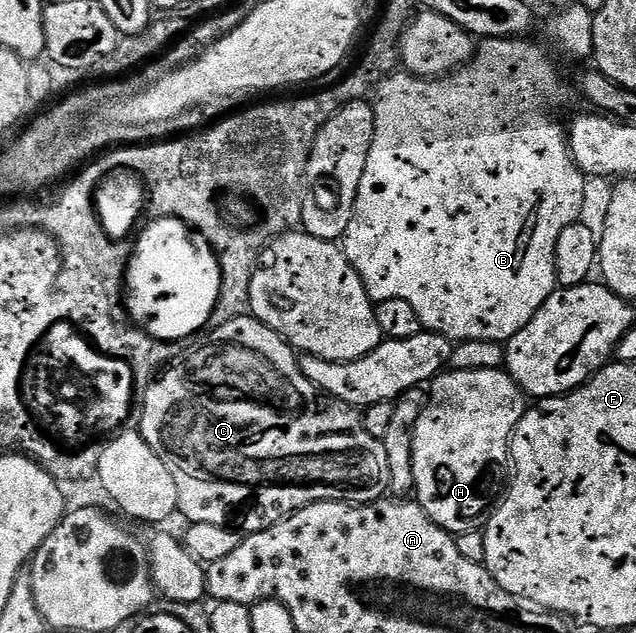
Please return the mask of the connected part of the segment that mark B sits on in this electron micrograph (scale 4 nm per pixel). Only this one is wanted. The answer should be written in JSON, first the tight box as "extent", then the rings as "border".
{"extent":[341,38,588,344],"border":[[[489,38],[489,39],[486,39],[486,40],[483,40],[483,41],[480,41],[480,42],[479,42],[479,43],[478,43],[478,46],[477,46],[477,49],[476,49],[476,52],[475,52],[475,57],[474,57],[474,58],[472,58],[472,59],[471,59],[471,61],[470,61],[470,62],[468,62],[468,63],[467,63],[467,65],[466,65],[466,66],[461,66],[461,67],[459,67],[459,69],[458,69],[458,70],[456,70],[456,71],[454,71],[454,72],[452,72],[452,73],[450,73],[450,74],[448,74],[448,75],[446,75],[446,76],[444,76],[444,77],[442,77],[442,78],[416,78],[416,77],[415,77],[415,75],[414,75],[414,74],[409,74],[409,73],[406,73],[406,72],[396,72],[396,73],[394,73],[394,74],[392,74],[392,75],[391,75],[391,77],[390,77],[390,78],[387,78],[387,79],[386,79],[386,80],[384,80],[384,81],[383,81],[383,85],[382,85],[382,86],[380,86],[380,87],[378,87],[378,90],[377,90],[377,95],[378,95],[378,94],[379,94],[379,99],[377,99],[377,100],[376,100],[376,99],[374,99],[374,102],[373,102],[373,105],[374,105],[374,107],[375,107],[375,131],[374,131],[374,132],[373,132],[373,144],[372,144],[372,145],[371,145],[371,147],[370,147],[370,148],[369,148],[369,160],[368,160],[368,161],[367,161],[367,163],[366,163],[366,164],[365,164],[365,176],[361,176],[361,188],[357,188],[357,204],[356,204],[356,205],[355,205],[355,207],[354,207],[354,208],[353,208],[353,220],[349,220],[349,228],[348,228],[348,229],[347,229],[347,230],[346,230],[346,231],[345,231],[345,232],[344,232],[344,233],[343,233],[343,236],[342,236],[342,239],[341,239],[341,245],[342,245],[342,247],[343,247],[343,254],[344,254],[344,256],[346,256],[346,257],[347,257],[347,259],[348,259],[348,260],[349,260],[349,264],[353,264],[353,268],[354,268],[354,269],[355,269],[355,271],[356,271],[356,272],[358,272],[358,273],[359,273],[359,275],[360,275],[360,276],[361,276],[361,280],[362,280],[362,281],[363,281],[363,283],[364,283],[364,284],[365,284],[365,288],[366,288],[366,289],[367,289],[367,294],[368,294],[368,295],[369,295],[369,297],[370,297],[370,298],[371,298],[371,300],[372,300],[372,302],[374,302],[374,303],[376,303],[376,302],[384,302],[384,301],[385,301],[385,300],[405,300],[405,301],[406,301],[406,302],[408,302],[408,303],[409,303],[409,305],[411,305],[411,307],[413,307],[413,308],[414,308],[414,310],[416,310],[416,312],[417,312],[417,316],[421,316],[421,324],[422,324],[422,325],[423,325],[423,329],[424,329],[424,331],[427,331],[427,332],[430,332],[430,333],[433,333],[433,334],[440,334],[440,335],[441,335],[441,336],[445,336],[445,337],[446,337],[446,338],[447,338],[447,339],[449,339],[449,341],[450,341],[450,342],[451,342],[451,343],[453,343],[453,344],[458,344],[458,343],[461,343],[461,342],[468,342],[468,341],[469,341],[469,340],[489,340],[489,341],[490,341],[490,342],[502,342],[502,343],[504,343],[504,344],[506,344],[506,342],[508,342],[508,341],[509,341],[509,339],[510,339],[510,338],[512,338],[512,337],[513,337],[513,336],[517,336],[517,332],[521,332],[521,328],[525,328],[525,324],[529,324],[529,320],[533,320],[533,316],[534,316],[534,315],[535,315],[535,313],[536,313],[536,312],[538,312],[538,311],[539,311],[539,309],[540,309],[540,308],[541,308],[541,304],[545,304],[545,300],[546,300],[546,299],[547,299],[547,298],[548,298],[548,297],[549,297],[549,295],[551,295],[551,294],[554,294],[554,293],[555,293],[555,291],[556,291],[556,289],[557,289],[557,283],[556,283],[556,280],[555,280],[555,253],[556,253],[556,252],[557,252],[557,239],[559,239],[559,237],[561,237],[561,232],[565,232],[565,228],[569,228],[569,224],[573,224],[573,223],[574,223],[574,222],[577,222],[577,221],[580,221],[580,218],[581,218],[581,216],[582,216],[582,214],[581,214],[581,208],[582,208],[582,205],[583,205],[583,203],[584,203],[584,197],[585,197],[585,188],[586,188],[586,184],[587,184],[587,181],[588,181],[588,179],[587,179],[587,178],[586,178],[586,177],[585,177],[585,176],[584,176],[584,175],[583,175],[583,173],[582,173],[582,172],[580,172],[580,171],[579,171],[579,169],[578,169],[578,168],[577,168],[577,164],[576,164],[576,163],[575,163],[575,162],[574,162],[574,160],[573,160],[573,159],[572,159],[572,158],[571,158],[571,147],[570,147],[570,146],[568,146],[568,145],[567,145],[567,130],[566,130],[566,129],[565,129],[565,126],[564,126],[564,123],[563,123],[563,126],[562,126],[562,124],[561,124],[561,123],[559,123],[559,122],[558,122],[558,120],[557,120],[557,119],[555,119],[555,110],[559,110],[559,109],[561,109],[561,108],[562,108],[562,106],[563,106],[563,105],[565,105],[565,104],[566,104],[566,102],[567,102],[567,97],[569,97],[569,96],[570,96],[570,94],[571,94],[571,90],[570,90],[570,88],[569,88],[569,87],[567,87],[567,86],[566,86],[566,84],[565,84],[565,83],[563,83],[563,78],[562,78],[562,76],[561,76],[561,75],[559,75],[559,70],[558,70],[558,68],[557,68],[557,67],[555,67],[555,62],[554,62],[554,60],[553,60],[553,59],[551,59],[551,58],[550,58],[550,56],[549,56],[549,55],[547,55],[547,54],[546,54],[546,52],[545,52],[545,51],[543,51],[543,50],[542,50],[542,48],[541,48],[541,47],[539,47],[539,46],[538,46],[538,44],[537,44],[537,43],[535,43],[535,42],[527,42],[527,41],[531,41],[531,40],[524,40],[524,39],[523,39],[523,38]]]}

